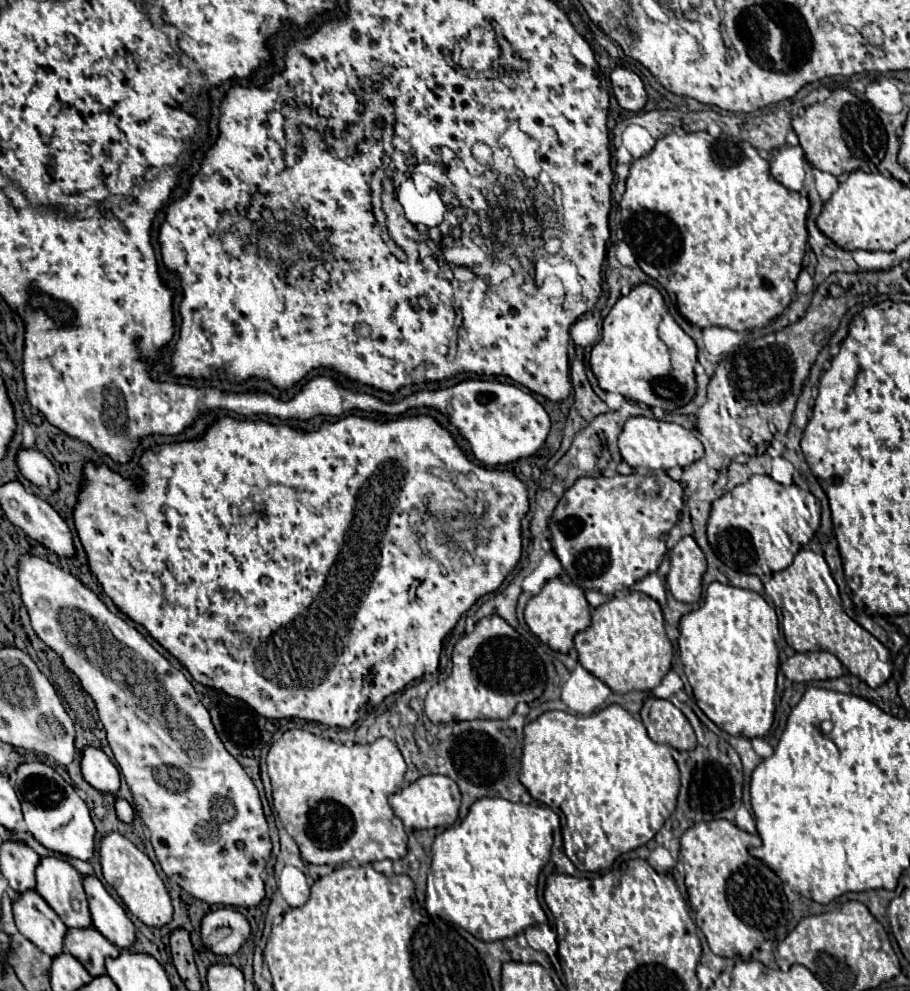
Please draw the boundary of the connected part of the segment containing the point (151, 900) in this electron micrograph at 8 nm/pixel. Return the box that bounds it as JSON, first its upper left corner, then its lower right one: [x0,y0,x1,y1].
[100,842,172,928]

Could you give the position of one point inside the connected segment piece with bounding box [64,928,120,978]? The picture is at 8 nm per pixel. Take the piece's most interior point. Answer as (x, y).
(89, 947)

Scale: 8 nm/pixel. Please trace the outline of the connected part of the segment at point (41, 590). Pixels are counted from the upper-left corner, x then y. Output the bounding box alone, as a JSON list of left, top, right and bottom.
[18,554,272,906]

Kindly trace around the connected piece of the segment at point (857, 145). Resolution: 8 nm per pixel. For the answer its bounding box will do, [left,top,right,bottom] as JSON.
[792,90,886,176]

